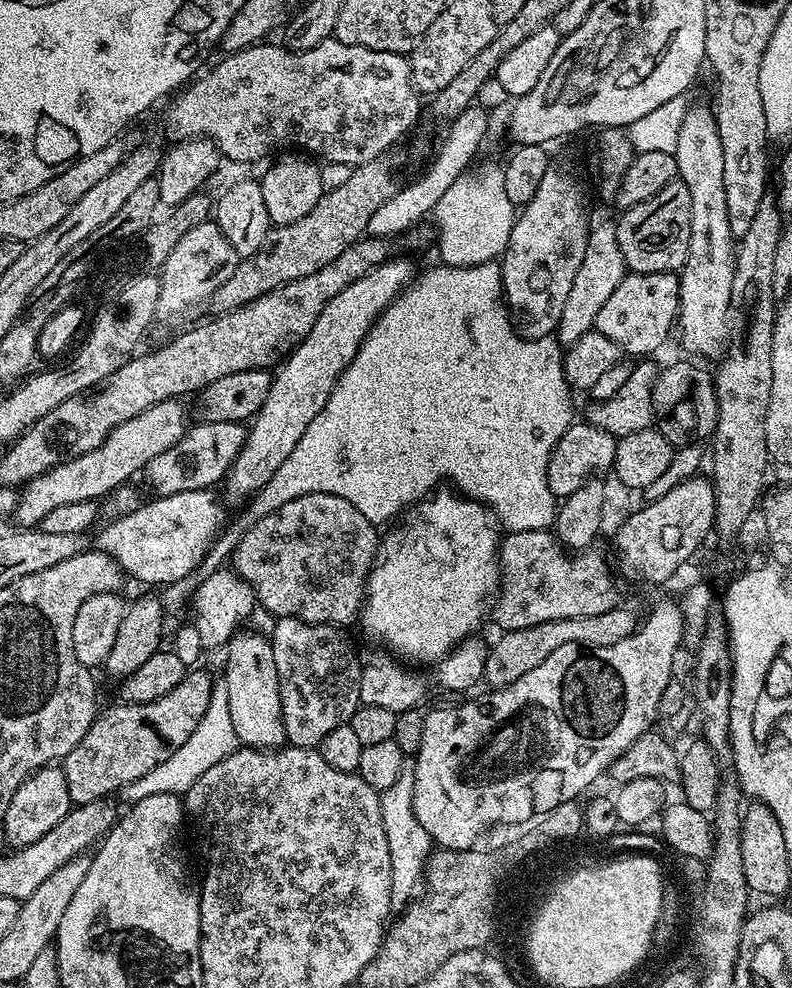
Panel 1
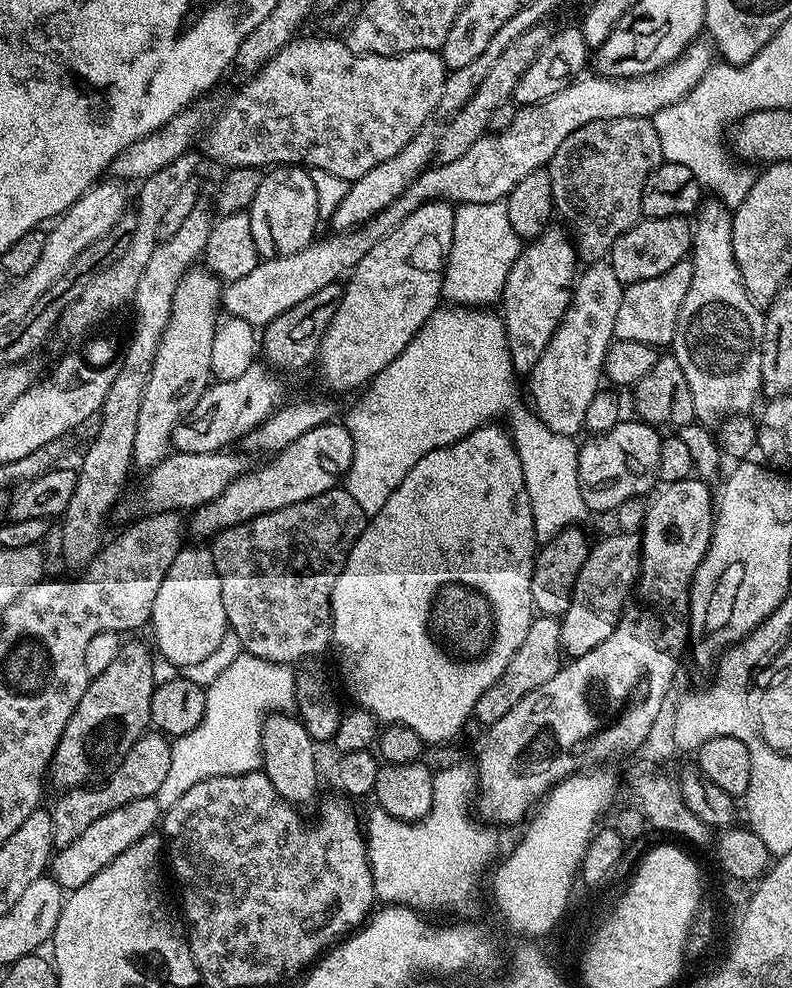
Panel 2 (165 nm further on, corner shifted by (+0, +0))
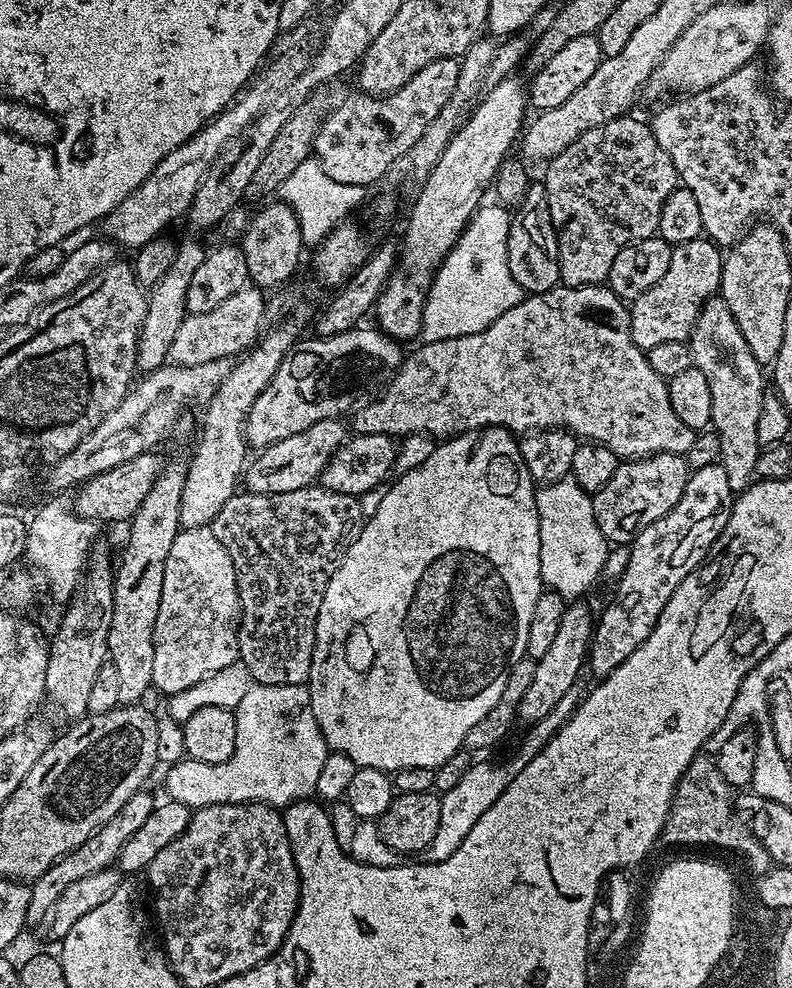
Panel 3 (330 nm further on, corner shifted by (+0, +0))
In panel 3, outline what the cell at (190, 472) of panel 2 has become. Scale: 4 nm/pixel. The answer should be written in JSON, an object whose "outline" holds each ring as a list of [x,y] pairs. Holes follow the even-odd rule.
{"outline":[[[343,419],[314,422],[314,426],[306,426],[306,430],[298,430],[298,434],[290,434],[290,438],[282,438],[282,442],[267,444],[259,449],[256,457],[242,472],[242,484],[247,491],[254,494],[286,494],[290,490],[302,490],[313,487],[319,481],[322,470],[329,458],[348,439],[350,428]]]}

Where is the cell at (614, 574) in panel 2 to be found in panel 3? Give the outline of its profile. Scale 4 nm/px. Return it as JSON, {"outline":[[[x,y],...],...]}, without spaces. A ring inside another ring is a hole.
{"outline":[[[572,602],[565,607],[562,614],[562,626],[558,626],[558,635],[554,638],[550,650],[542,654],[540,660],[535,661],[536,669],[530,680],[530,690],[522,696],[520,710],[518,713],[521,721],[525,720],[528,726],[539,723],[562,702],[566,690],[576,688],[576,679],[580,676],[580,671],[586,668],[586,661],[590,656],[590,645],[594,635],[594,612],[584,605],[584,602]]]}

